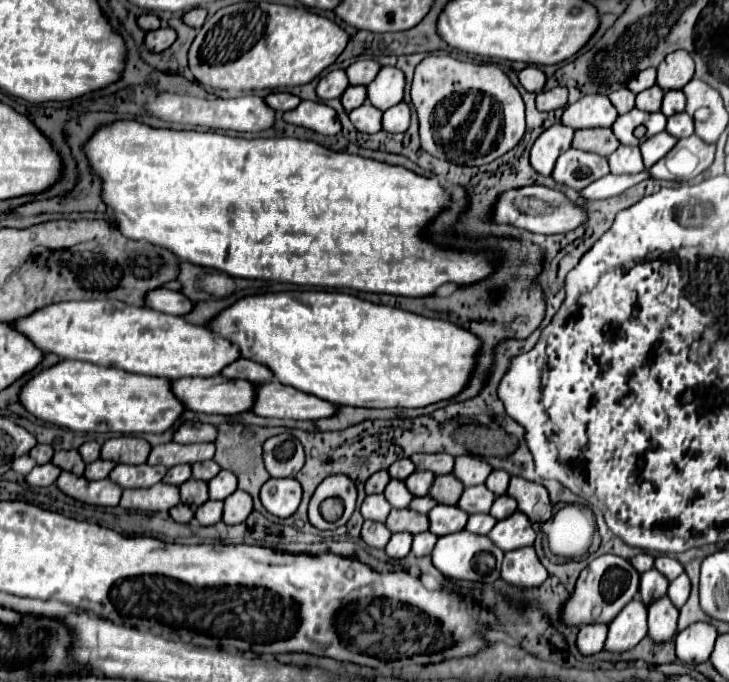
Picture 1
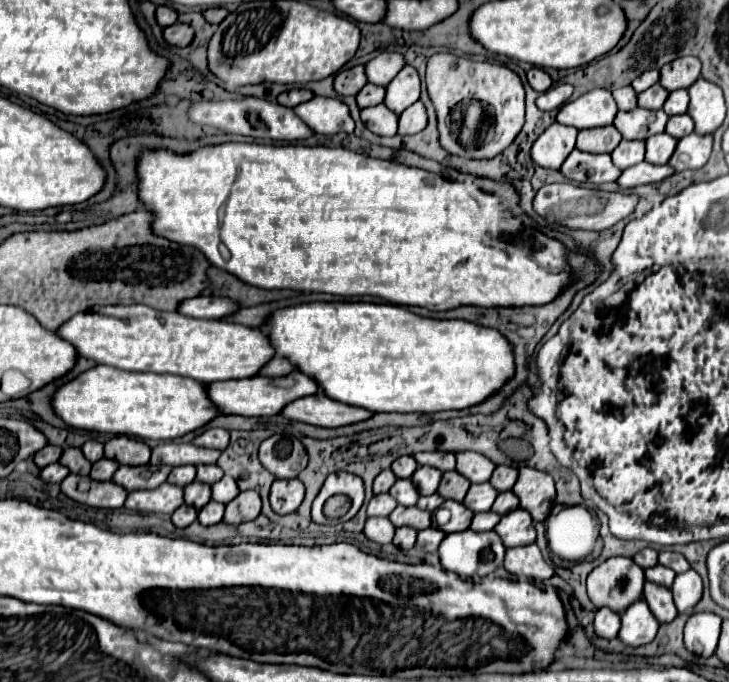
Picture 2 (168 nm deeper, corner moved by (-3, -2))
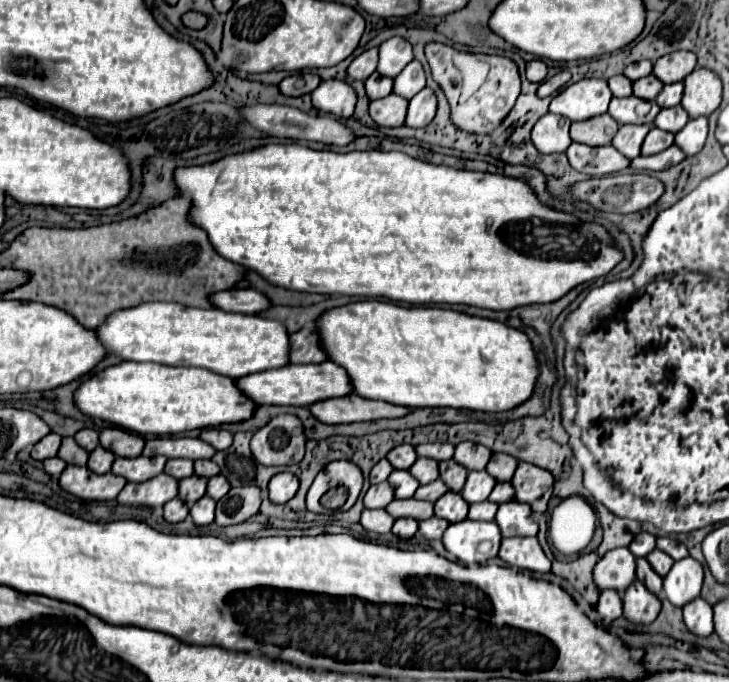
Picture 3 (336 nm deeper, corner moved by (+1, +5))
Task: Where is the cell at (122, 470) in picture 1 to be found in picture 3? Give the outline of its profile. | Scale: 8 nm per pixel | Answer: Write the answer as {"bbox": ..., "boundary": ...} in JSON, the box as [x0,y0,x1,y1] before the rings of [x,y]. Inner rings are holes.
{"bbox":[111,456,167,482],"boundary":[[[155,456],[155,458],[115,458],[111,472],[117,476],[123,476],[129,482],[145,482],[151,476],[157,476],[163,472],[167,458],[165,456]]]}

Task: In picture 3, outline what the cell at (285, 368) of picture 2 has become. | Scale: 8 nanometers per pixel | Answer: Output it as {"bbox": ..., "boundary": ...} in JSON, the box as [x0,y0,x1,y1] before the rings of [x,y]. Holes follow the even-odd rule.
{"bbox":[289,326,325,364],"boundary":[[[303,326],[299,332],[289,334],[289,364],[321,364],[325,352],[317,344],[313,326]]]}

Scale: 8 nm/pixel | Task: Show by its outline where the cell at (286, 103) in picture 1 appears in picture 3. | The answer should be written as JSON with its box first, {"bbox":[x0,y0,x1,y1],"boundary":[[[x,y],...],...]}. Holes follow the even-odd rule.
{"bbox":[279,74,321,96],"boundary":[[[293,74],[279,84],[279,90],[283,96],[303,96],[311,94],[319,86],[319,82],[321,78],[315,74]]]}

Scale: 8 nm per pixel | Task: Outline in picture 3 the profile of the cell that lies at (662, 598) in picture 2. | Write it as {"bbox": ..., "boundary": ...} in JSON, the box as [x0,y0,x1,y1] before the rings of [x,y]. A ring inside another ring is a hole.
{"bbox":[637,558,663,596],"boundary":[[[645,558],[637,560],[637,580],[643,582],[649,588],[649,592],[653,592],[655,596],[659,596],[661,590],[663,590],[663,578],[657,576],[651,570],[651,566],[649,566],[649,562]]]}

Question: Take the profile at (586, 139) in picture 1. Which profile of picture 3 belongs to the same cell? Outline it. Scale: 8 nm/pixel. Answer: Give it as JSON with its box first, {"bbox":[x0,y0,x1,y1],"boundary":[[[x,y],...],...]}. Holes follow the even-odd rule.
{"bbox":[571,114,619,146],"boundary":[[[601,114],[589,118],[587,122],[573,122],[571,124],[571,140],[589,144],[589,146],[605,146],[613,140],[619,126],[609,114]]]}

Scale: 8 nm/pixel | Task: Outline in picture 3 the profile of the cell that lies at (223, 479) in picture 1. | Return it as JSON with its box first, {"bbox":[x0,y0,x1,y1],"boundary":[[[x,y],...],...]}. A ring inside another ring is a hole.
{"bbox":[207,474,229,500],"boundary":[[[219,474],[219,476],[213,476],[213,478],[209,478],[209,484],[207,484],[207,494],[213,498],[213,500],[221,500],[227,492],[229,492],[229,482],[227,482],[227,478],[223,476],[223,474]]]}

